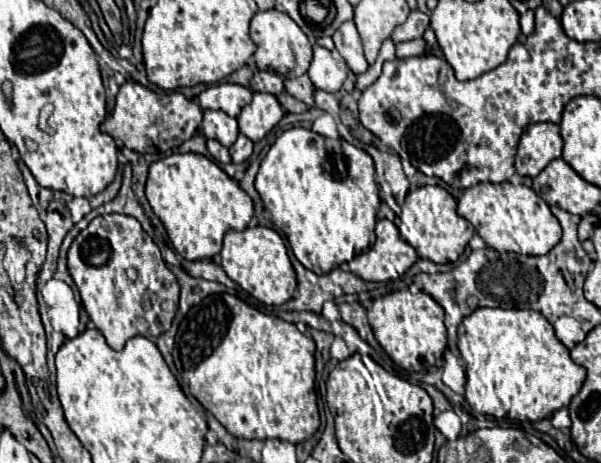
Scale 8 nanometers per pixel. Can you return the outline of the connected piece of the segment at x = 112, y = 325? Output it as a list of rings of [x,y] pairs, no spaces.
[[[107,214],[93,218],[89,226],[81,230],[79,236],[73,240],[67,254],[67,266],[75,286],[79,288],[81,302],[91,322],[105,336],[107,344],[113,350],[123,350],[125,342],[133,336],[155,340],[171,328],[173,316],[179,306],[179,284],[175,274],[165,266],[157,244],[135,218],[129,218],[125,214]]]

